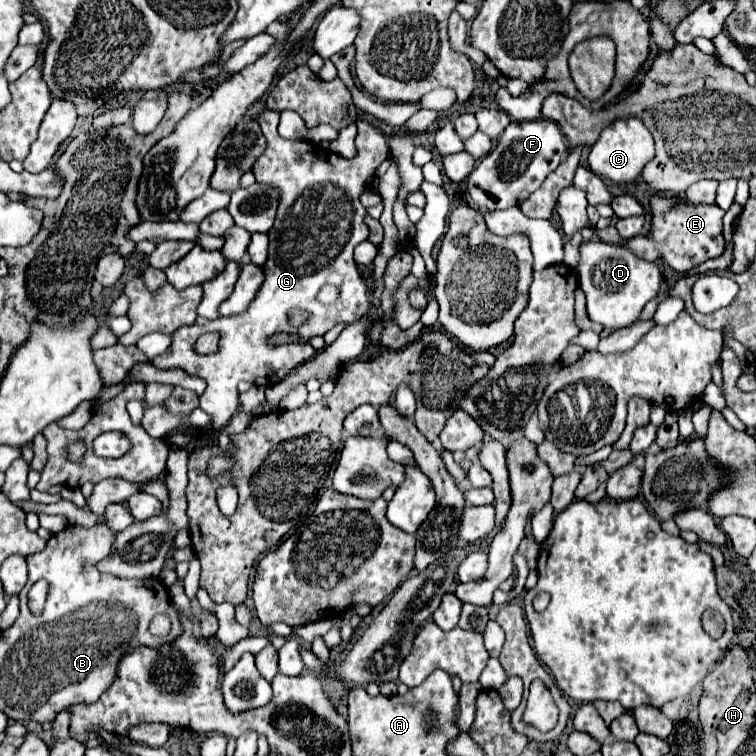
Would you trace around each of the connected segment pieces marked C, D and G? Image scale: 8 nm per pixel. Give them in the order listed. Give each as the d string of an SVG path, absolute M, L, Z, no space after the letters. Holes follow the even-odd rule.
M631 116L631 118L619 118L601 130L601 136L593 144L587 162L597 176L603 176L617 184L629 184L641 174L645 164L653 158L653 152L655 144L651 132L641 124L641 120Z
M601 240L583 242L577 272L579 286L587 296L589 320L603 324L607 330L633 324L639 318L643 306L657 296L661 284L661 272L657 264L637 258L629 248L623 248L621 244L607 244Z
M265 112L259 118L261 130L267 138L267 148L265 152L257 158L257 162L253 164L253 174L257 178L259 184L267 184L271 188L275 188L279 192L279 208L277 208L277 218L273 228L269 230L269 260L263 266L265 272L265 280L257 292L257 296L253 298L251 306L235 316L229 318L217 318L217 320L207 320L207 318L197 318L195 324L191 326L183 326L177 328L173 332L173 342L169 346L169 350L161 356L155 358L155 366L169 370L169 368L181 368L187 374L193 376L201 376L207 382L207 390L201 396L201 410L207 412L211 416L211 434L205 436L203 440L199 440L197 448L205 448L209 444L213 444L217 440L217 432L227 426L227 422L231 420L231 416L239 410L239 392L237 392L237 384L241 380L245 382L275 382L283 380L289 372L293 372L293 368L297 368L297 364L303 364L305 360L309 360L316 351L313 350L311 344L303 344L303 342L293 342L293 344L279 344L273 346L267 342L267 338L275 332L293 332L295 336L301 336L303 340L309 340L313 336L323 336L329 328L333 328L337 322L345 322L349 324L349 320L357 320L357 316L365 316L371 308L371 296L369 296L369 288L365 284L365 280L359 274L357 262L353 260L353 250L359 242L367 240L369 236L369 228L365 224L365 206L359 202L359 196L367 190L369 180L375 176L379 164L383 160L387 160L390 156L389 144L387 136L375 128L369 120L355 120L357 124L357 154L355 158L347 160L343 156L337 156L329 150L325 150L323 146L315 146L313 142L307 140L285 140L279 136L277 132L277 124L279 124L279 112ZM323 284L335 284L341 290L341 296L337 300L337 304L333 306L323 306L317 302L317 292ZM289 308L305 308L311 312L311 320L309 324L301 326L301 328L289 328L289 320L287 320L287 312ZM207 332L217 332L219 334L219 348L213 354L197 354L193 352L193 344L197 342L197 338L201 334Z

